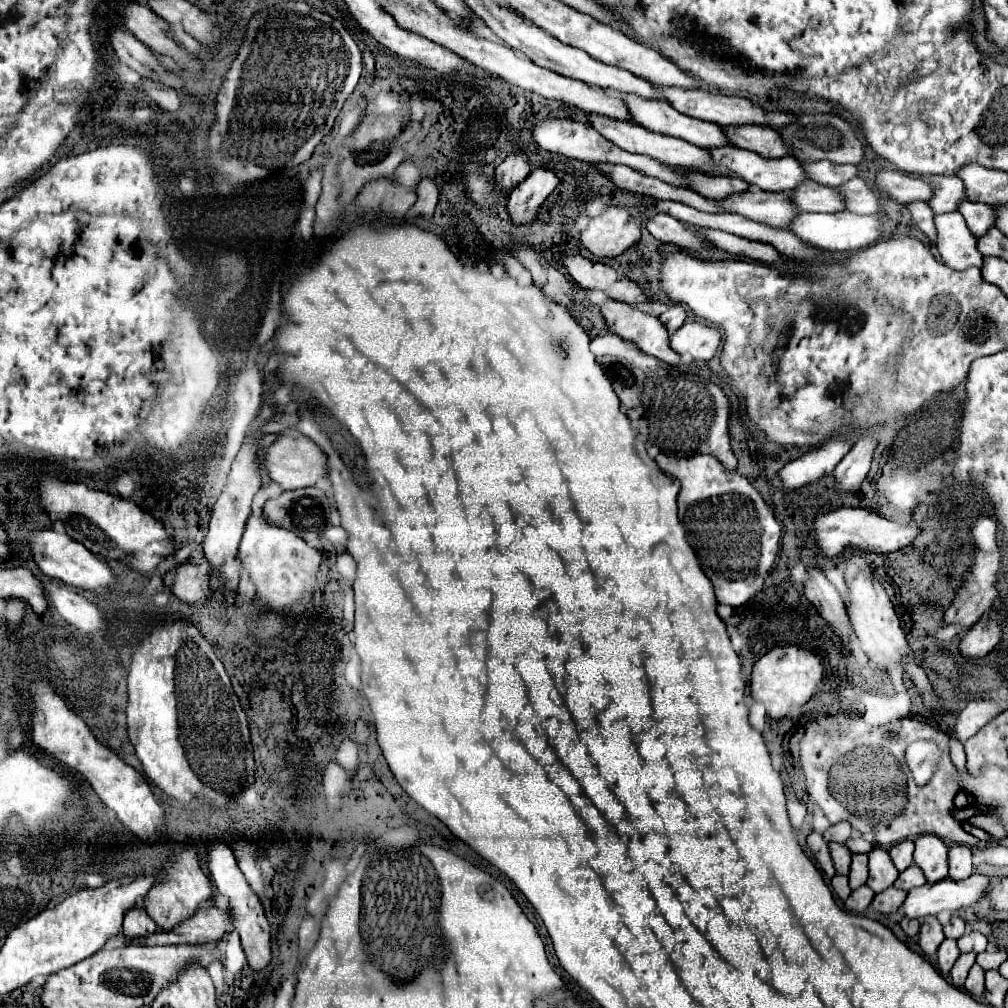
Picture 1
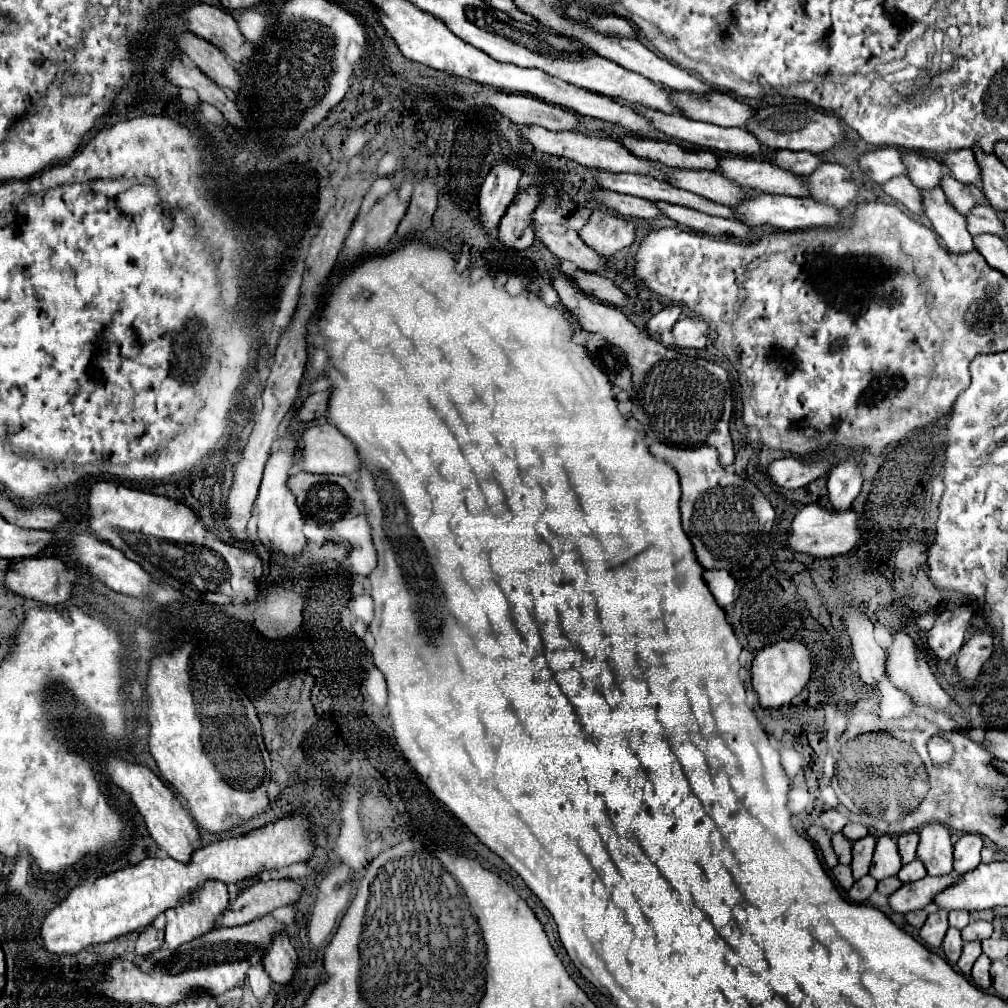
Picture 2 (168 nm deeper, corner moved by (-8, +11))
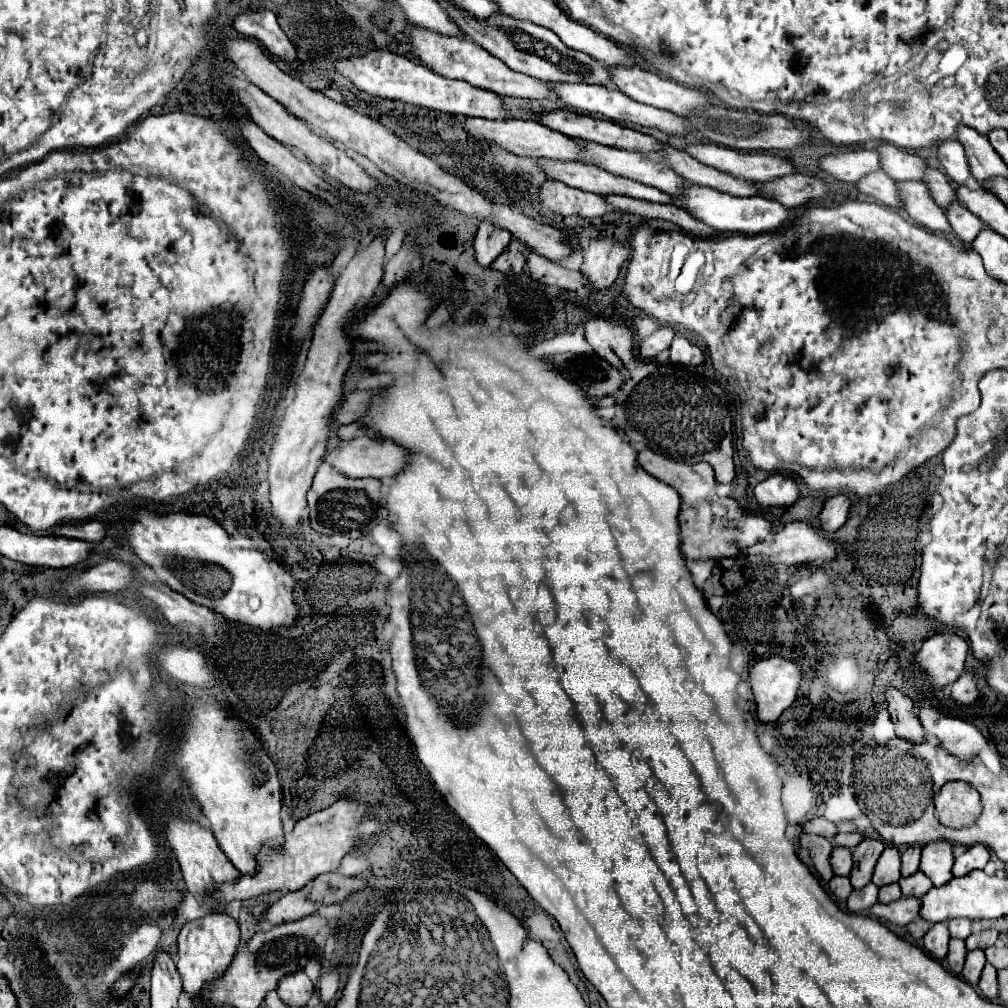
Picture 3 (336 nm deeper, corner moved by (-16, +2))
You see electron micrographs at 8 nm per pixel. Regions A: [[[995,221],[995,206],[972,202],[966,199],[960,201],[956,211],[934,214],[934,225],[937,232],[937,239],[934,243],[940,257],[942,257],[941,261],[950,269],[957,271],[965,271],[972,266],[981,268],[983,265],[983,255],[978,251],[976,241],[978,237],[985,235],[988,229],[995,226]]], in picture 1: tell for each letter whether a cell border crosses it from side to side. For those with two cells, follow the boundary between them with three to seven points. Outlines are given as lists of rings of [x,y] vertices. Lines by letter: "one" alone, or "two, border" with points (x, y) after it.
A: two, border (957, 209), (964, 219), (967, 229), (976, 238)

